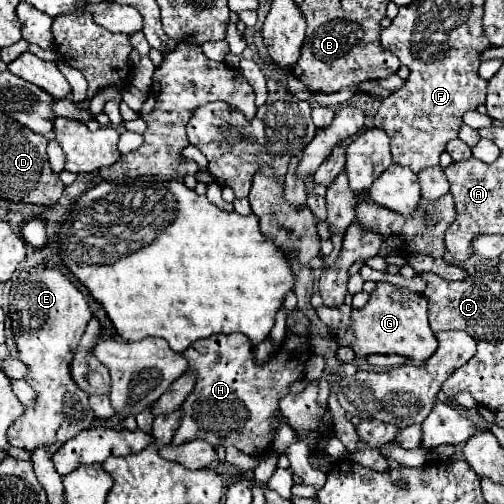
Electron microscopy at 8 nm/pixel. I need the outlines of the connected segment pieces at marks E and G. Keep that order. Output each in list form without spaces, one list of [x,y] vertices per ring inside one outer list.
[[[42,269],[42,271],[20,271],[14,281],[12,281],[12,289],[10,289],[10,317],[12,317],[12,333],[14,333],[14,341],[20,353],[20,361],[28,367],[28,385],[34,389],[36,399],[32,403],[32,407],[26,407],[24,415],[18,417],[10,427],[8,427],[8,443],[12,447],[24,449],[28,453],[34,453],[38,447],[46,447],[52,443],[66,443],[68,439],[72,439],[74,435],[78,435],[80,431],[88,429],[96,415],[92,411],[92,407],[88,405],[88,397],[86,393],[80,393],[78,385],[74,385],[72,377],[70,377],[70,357],[74,357],[74,349],[78,347],[78,341],[88,325],[88,321],[92,319],[92,311],[88,307],[88,297],[58,269]]]
[[[378,283],[374,293],[370,295],[370,301],[362,309],[352,311],[350,319],[352,321],[346,329],[338,329],[336,341],[338,345],[350,347],[356,353],[356,357],[368,357],[374,353],[378,355],[396,353],[420,365],[438,347],[438,341],[428,325],[426,297],[390,283]]]

